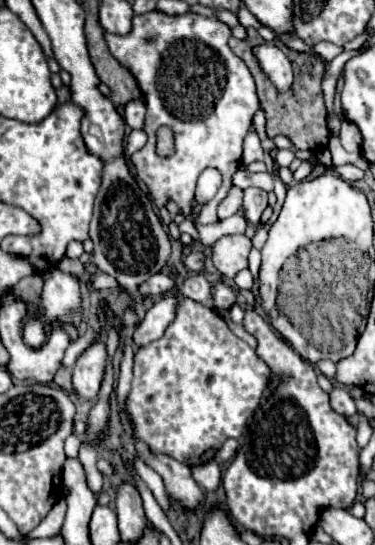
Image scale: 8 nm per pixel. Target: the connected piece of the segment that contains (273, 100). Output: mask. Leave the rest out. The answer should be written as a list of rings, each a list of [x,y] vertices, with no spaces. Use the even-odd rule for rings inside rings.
[[[248,27],[246,29],[246,39],[240,41],[240,39],[230,39],[230,49],[240,57],[244,59],[244,63],[250,67],[250,71],[254,73],[254,79],[256,79],[256,87],[258,87],[258,97],[260,97],[260,103],[262,103],[262,109],[264,109],[264,115],[266,115],[266,131],[268,131],[268,137],[276,137],[276,135],[284,135],[288,137],[296,149],[310,149],[310,151],[320,151],[320,149],[326,149],[328,147],[328,139],[330,139],[330,129],[326,125],[326,107],[324,107],[324,97],[322,97],[322,73],[324,73],[324,63],[316,57],[310,57],[306,53],[298,53],[298,51],[292,51],[288,49],[280,39],[274,39],[274,45],[280,47],[286,57],[292,61],[292,67],[294,67],[294,83],[286,93],[280,93],[272,83],[270,79],[262,73],[262,69],[258,67],[258,61],[254,59],[252,55],[252,47],[256,45],[256,41],[262,41],[262,37],[256,33],[256,29]]]

